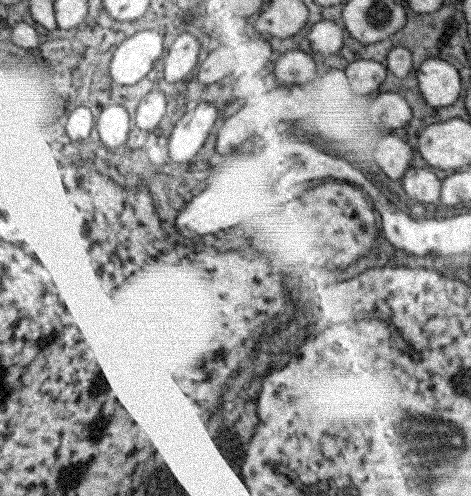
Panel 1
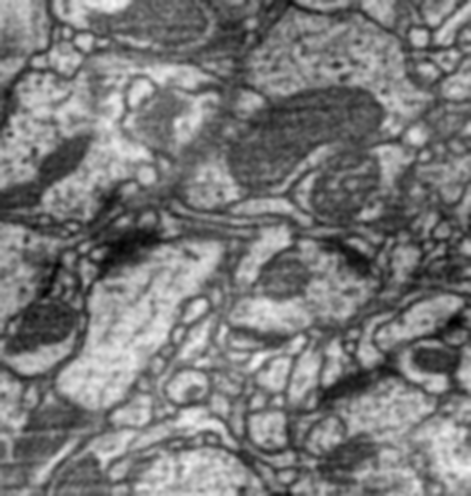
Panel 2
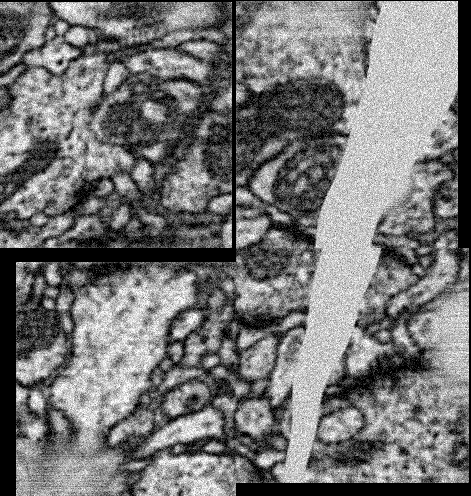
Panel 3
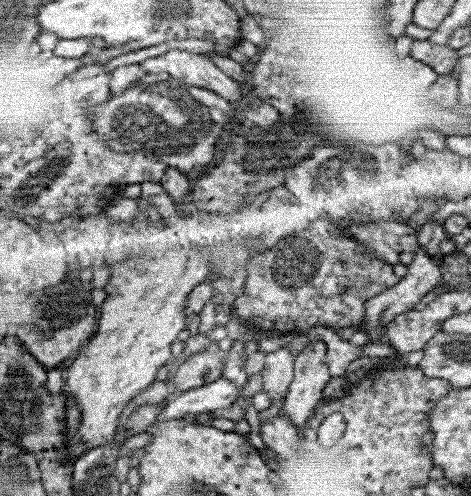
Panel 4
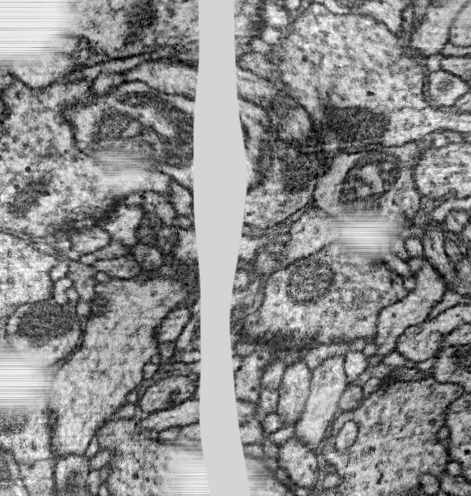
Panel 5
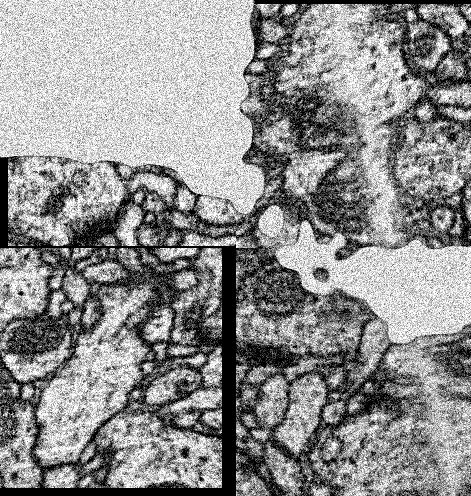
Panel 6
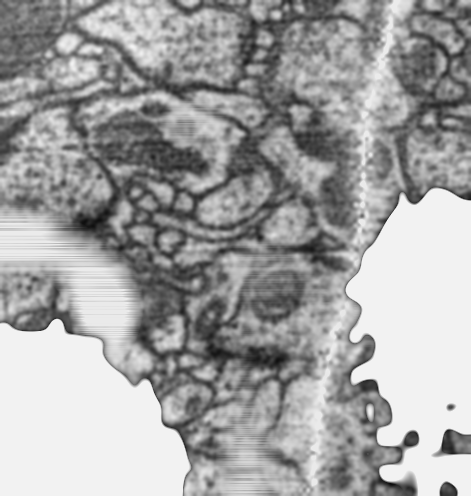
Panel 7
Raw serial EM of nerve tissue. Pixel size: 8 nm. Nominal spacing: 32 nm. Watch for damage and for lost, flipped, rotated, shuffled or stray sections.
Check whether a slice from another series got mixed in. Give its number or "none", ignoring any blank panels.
1

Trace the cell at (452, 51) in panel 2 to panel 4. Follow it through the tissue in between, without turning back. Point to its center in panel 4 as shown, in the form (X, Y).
(442, 59)

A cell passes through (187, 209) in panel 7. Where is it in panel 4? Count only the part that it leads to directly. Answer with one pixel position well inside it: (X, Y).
(179, 186)

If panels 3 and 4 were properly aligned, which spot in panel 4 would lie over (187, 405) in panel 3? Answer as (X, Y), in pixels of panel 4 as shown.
(200, 377)

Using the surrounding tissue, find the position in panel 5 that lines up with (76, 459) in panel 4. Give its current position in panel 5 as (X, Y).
(55, 459)

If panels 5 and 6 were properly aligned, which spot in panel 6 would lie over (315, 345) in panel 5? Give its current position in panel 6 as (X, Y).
(293, 358)

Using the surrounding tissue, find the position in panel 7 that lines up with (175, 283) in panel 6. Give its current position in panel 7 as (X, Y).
(191, 287)

